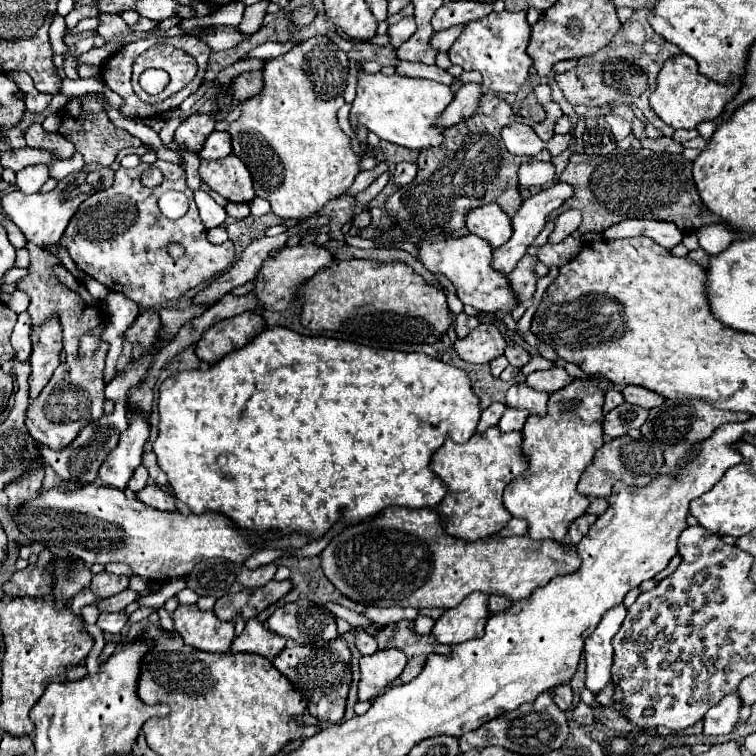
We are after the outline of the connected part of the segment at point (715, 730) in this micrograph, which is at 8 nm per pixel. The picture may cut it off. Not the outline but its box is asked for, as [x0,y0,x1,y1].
[704,693,742,735]

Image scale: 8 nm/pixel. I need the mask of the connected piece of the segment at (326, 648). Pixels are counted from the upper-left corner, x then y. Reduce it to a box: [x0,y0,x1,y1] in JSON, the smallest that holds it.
[272,637,352,723]

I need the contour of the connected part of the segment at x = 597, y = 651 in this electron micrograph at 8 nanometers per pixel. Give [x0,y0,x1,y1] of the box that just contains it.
[584,603,626,693]

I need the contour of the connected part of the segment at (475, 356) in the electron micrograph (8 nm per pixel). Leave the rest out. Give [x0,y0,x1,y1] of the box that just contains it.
[454,325,506,363]

